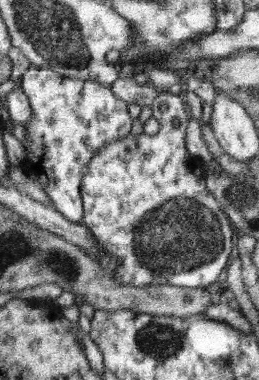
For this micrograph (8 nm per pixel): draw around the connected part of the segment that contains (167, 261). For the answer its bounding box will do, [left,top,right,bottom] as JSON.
[81,91,233,288]

